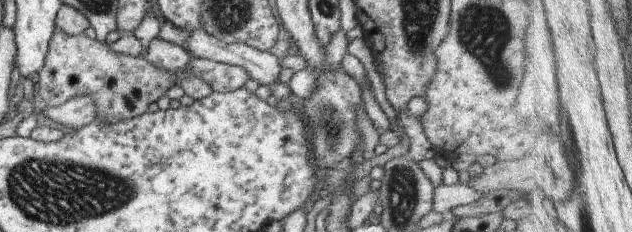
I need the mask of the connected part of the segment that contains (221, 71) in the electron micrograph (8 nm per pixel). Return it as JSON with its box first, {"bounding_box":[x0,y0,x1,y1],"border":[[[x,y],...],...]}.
{"bounding_box":[190,58,249,92],"border":[[[190,58],[191,74],[211,86],[213,92],[229,92],[241,89],[249,74],[239,66],[229,66],[207,59]]]}

